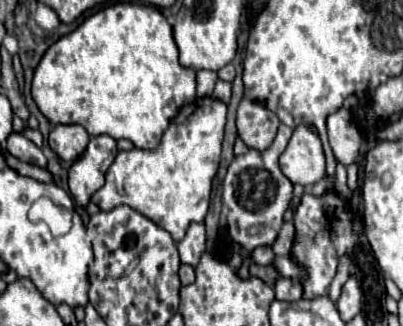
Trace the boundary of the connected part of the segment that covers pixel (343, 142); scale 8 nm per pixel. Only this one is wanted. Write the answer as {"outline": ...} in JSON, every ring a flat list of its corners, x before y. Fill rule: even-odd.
{"outline":[[340,108,338,112,330,114,328,136,330,136,330,146,334,150,336,160,344,166,354,164,358,158,362,138,352,120,352,114,346,108]]}

